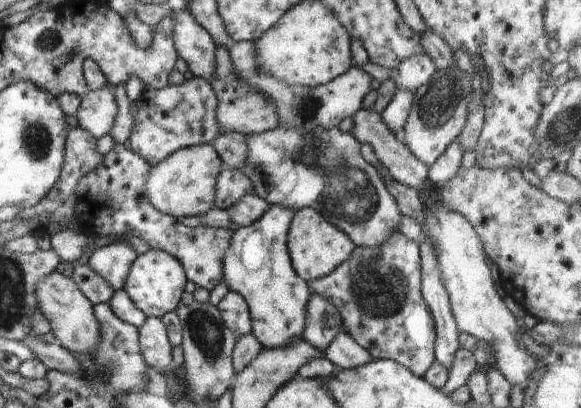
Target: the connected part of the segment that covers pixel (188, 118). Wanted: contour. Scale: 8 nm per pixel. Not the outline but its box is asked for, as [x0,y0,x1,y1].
[130,77,220,167]

